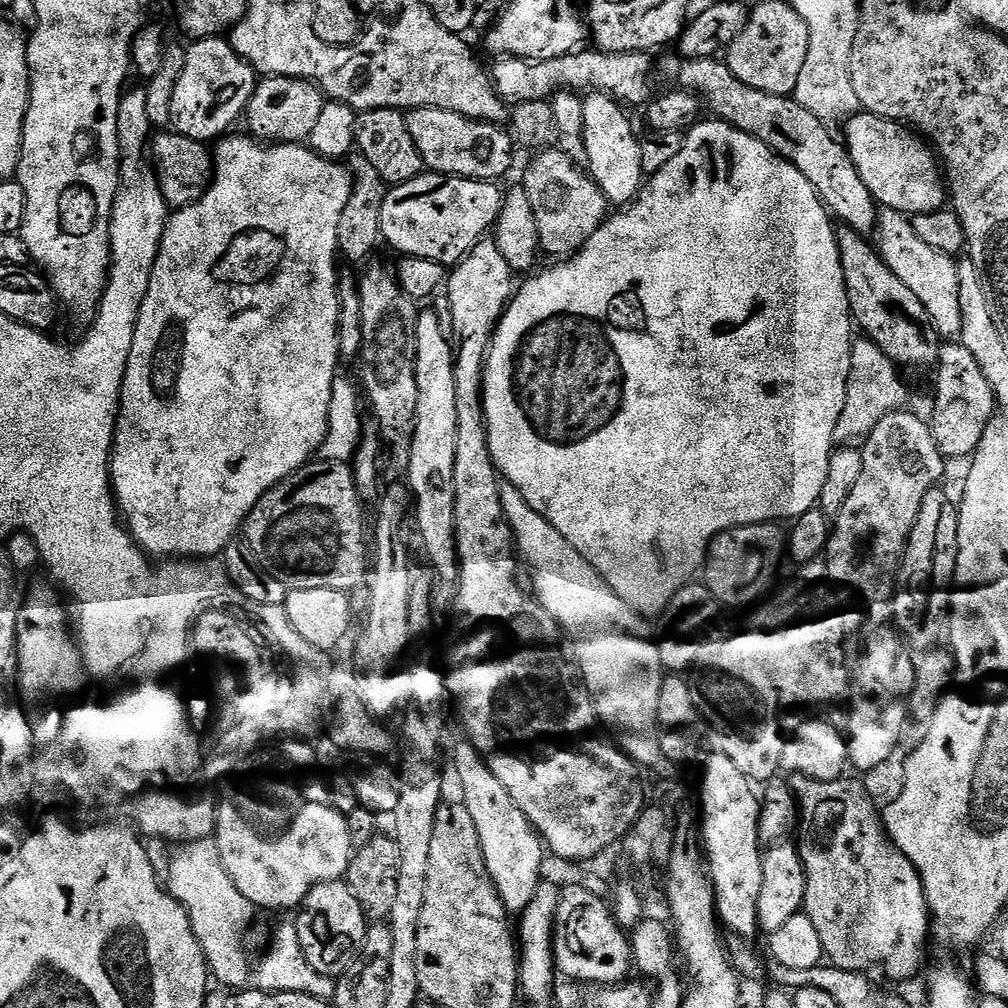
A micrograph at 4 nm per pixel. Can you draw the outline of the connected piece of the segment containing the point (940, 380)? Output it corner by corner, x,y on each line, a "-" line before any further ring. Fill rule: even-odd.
944,342
934,365
936,371
936,401
932,404
930,427
934,442
945,458
952,456
971,457
986,434
986,426
997,411
996,396
986,382
974,354
959,342

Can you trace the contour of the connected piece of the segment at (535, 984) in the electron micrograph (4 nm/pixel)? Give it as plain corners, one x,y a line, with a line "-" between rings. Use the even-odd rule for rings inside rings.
541,882
536,888
530,906
519,913
520,932
518,928
518,992
532,1004
551,1005
554,989
558,983
556,959
552,953
552,931
556,929
556,911
560,901
560,888
557,885

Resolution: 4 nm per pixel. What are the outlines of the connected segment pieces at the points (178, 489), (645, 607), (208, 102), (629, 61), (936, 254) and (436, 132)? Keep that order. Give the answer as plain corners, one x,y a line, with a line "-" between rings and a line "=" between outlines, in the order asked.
248,134
232,135
225,135
215,145
214,171
200,200
177,208
169,215
158,258
150,274
150,286
146,290
146,298
142,298
130,358
124,367
124,385
120,388
120,407
110,461
112,494
132,539
152,558
219,557
225,546
237,539
257,502
321,451
334,416
332,387
336,384
336,367
342,363
338,342
338,222
346,202
350,200
352,173
343,163
322,157
303,143
277,144
261,142
=
711,119
704,120
701,124
693,123
683,133
678,154
674,154
674,158
670,158
670,162
666,162
662,170
651,173
635,200
613,211
600,228
594,230
594,234
581,245
579,251
553,263
556,264
553,268
541,267
539,271
525,279
529,280
521,288
519,285
515,289
512,299
508,301
508,307
496,324
496,332
492,335
492,344
488,347
488,356
484,361
484,422
488,427
488,445
497,472
520,491
522,498
526,498
526,502
530,502
530,506
538,510
538,514
542,514
542,518
546,518
550,526
554,526
554,530
558,530
558,534
562,534
562,538
566,538
566,542
570,542
570,546
574,546
574,550
578,550
578,554
582,554
582,558
590,562
590,566
594,566
594,570
608,583
610,590
614,590
614,594
618,594
618,598
622,598
622,602
626,602
626,606
641,617
659,617
663,613
679,588
689,583
695,577
692,576
695,572
697,575
701,571
708,543
722,530
737,528
743,524
791,522
819,505
822,486
826,482
826,470
830,466
830,458
834,451
832,435
838,426
842,406
846,402
846,386
850,374
854,321
852,311
848,308
846,282
840,265
840,251
833,217
820,201
820,195
816,193
814,186
806,182
806,174
802,174
802,170
798,170
786,158
770,150
766,142
732,127
722,119
=
220,36
192,40
189,45
184,54
182,74
178,74
174,96
170,98
170,128
177,136
212,142
223,137
231,129
228,127
245,115
258,83
258,73
235,52
227,39
=
577,50
567,56
555,56
552,60
523,60
520,56
502,56
490,68
490,79
500,99
505,102
521,100
548,100
559,90
591,90
604,92
621,102
632,100
636,91
648,80
652,72
652,60
647,51
601,52
=
880,208
874,229
874,247
880,257
910,286
911,292
918,297
918,302
926,306
926,314
930,314
932,325
936,327
936,335
941,338
959,337
962,326
962,308
958,306
958,274
957,261
940,252
934,246
926,246
922,238
914,230
909,217
890,210
=
414,108
407,113
406,119
410,138
414,138
414,146
418,146
422,154
425,169
447,176
496,182
512,168
514,140
501,125
472,120
441,108

